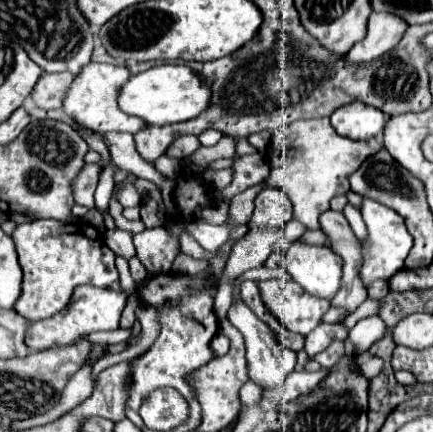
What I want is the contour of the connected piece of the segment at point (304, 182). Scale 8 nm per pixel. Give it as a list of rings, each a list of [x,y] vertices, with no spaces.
[[[326,117],[314,121],[294,121],[294,125],[286,129],[286,143],[288,145],[272,147],[274,153],[270,159],[270,177],[263,184],[278,187],[290,197],[294,205],[292,219],[302,221],[308,231],[320,229],[318,217],[320,213],[328,211],[330,199],[336,195],[344,195],[350,189],[348,175],[354,173],[354,169],[358,169],[358,165],[362,165],[366,157],[382,149],[376,139],[352,141],[340,137]]]

